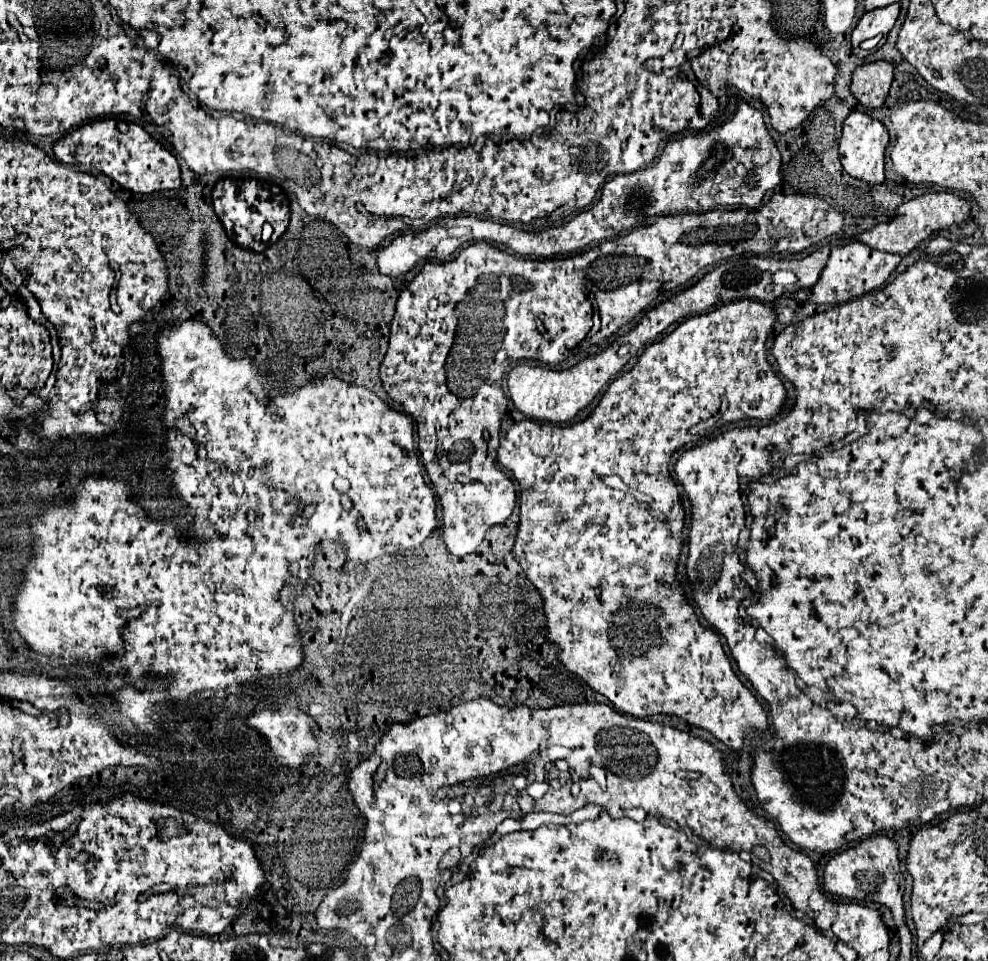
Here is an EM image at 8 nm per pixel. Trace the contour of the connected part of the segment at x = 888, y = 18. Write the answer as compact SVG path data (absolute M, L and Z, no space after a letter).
M893 3L893 5L887 5L883 9L873 9L873 11L867 11L863 13L863 17L859 19L857 27L853 29L853 53L859 55L859 57L867 57L867 51L863 51L859 47L861 41L869 39L869 37L875 37L875 35L887 35L891 31L891 27L895 25L899 17L899 3Z

